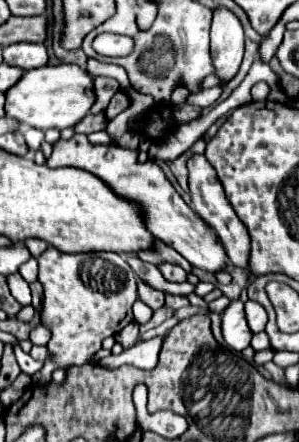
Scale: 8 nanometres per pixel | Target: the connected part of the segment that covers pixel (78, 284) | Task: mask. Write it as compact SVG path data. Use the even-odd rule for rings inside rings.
M49 247L39 257L39 281L45 289L41 325L51 331L51 341L47 343L49 359L45 359L33 381L47 385L51 383L53 371L91 363L91 355L101 349L101 341L119 333L127 323L133 321L132 306L137 299L137 277L129 263L117 253L99 251L71 255Z

